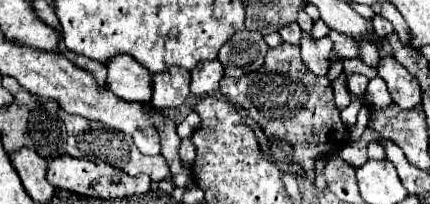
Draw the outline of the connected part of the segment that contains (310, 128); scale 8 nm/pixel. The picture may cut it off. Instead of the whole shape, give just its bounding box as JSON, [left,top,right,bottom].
[220,42,348,182]

